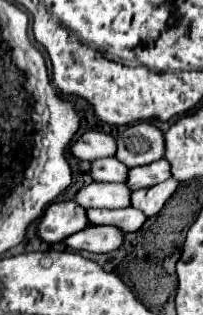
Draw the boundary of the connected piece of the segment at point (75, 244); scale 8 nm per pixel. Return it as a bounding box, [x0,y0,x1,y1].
[63,225,123,253]

